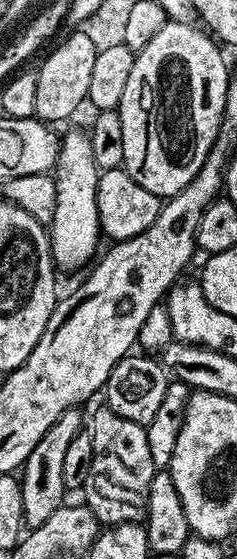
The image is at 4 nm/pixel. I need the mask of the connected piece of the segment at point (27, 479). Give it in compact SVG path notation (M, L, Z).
M76 407L62 411L54 427L50 427L50 431L46 431L46 435L42 435L38 443L34 443L34 451L30 451L30 455L19 470L24 524L29 530L42 527L42 523L46 523L46 519L50 519L50 515L54 515L54 511L58 511L61 505L65 504L66 486L62 479L62 459L66 459L66 450L70 447L74 435L78 435L85 428L86 417L85 414L83 417L80 412L81 410Z

